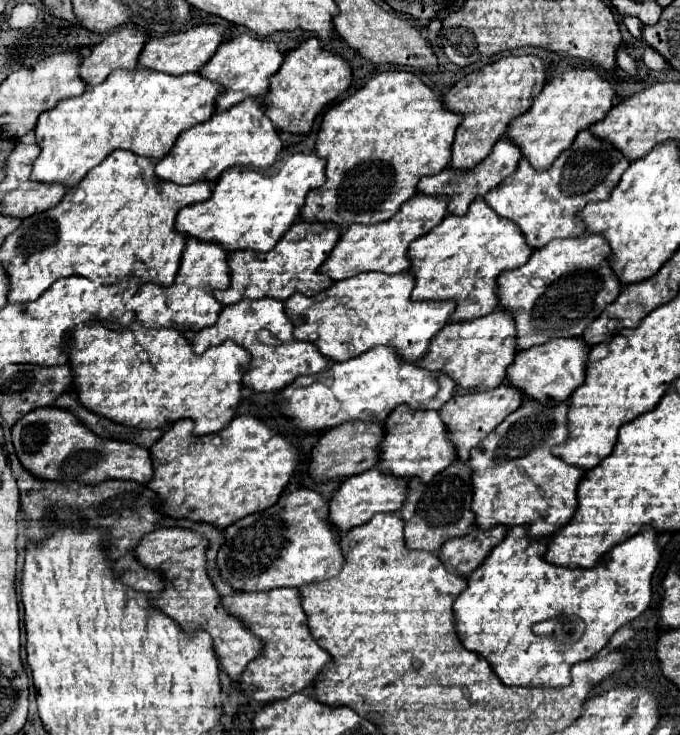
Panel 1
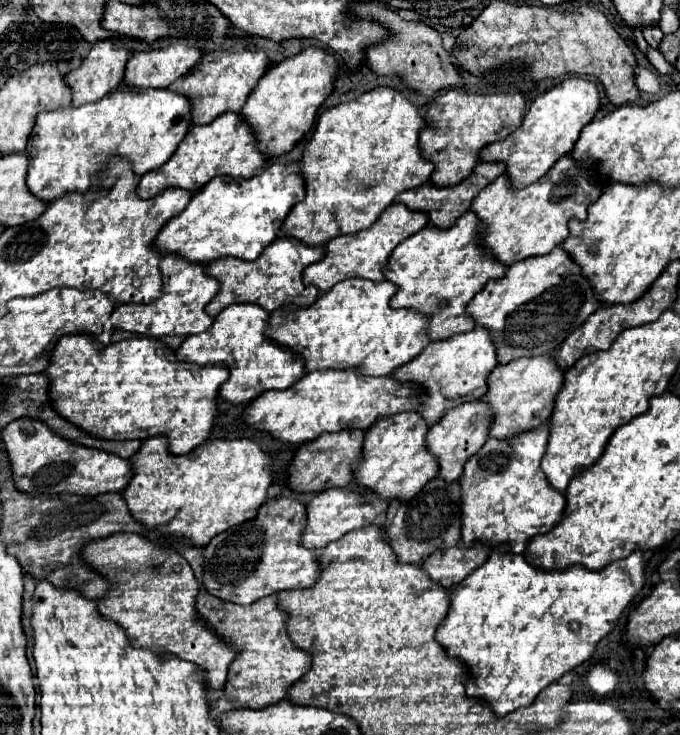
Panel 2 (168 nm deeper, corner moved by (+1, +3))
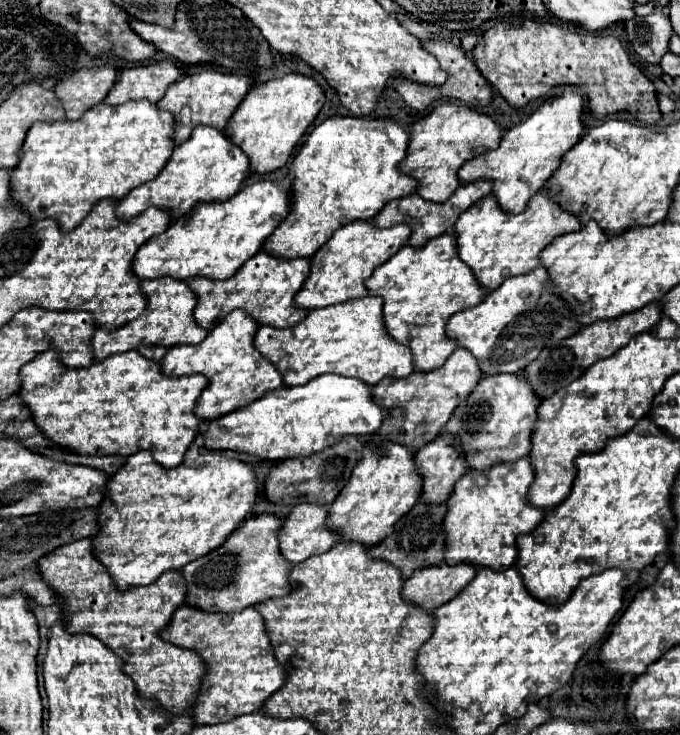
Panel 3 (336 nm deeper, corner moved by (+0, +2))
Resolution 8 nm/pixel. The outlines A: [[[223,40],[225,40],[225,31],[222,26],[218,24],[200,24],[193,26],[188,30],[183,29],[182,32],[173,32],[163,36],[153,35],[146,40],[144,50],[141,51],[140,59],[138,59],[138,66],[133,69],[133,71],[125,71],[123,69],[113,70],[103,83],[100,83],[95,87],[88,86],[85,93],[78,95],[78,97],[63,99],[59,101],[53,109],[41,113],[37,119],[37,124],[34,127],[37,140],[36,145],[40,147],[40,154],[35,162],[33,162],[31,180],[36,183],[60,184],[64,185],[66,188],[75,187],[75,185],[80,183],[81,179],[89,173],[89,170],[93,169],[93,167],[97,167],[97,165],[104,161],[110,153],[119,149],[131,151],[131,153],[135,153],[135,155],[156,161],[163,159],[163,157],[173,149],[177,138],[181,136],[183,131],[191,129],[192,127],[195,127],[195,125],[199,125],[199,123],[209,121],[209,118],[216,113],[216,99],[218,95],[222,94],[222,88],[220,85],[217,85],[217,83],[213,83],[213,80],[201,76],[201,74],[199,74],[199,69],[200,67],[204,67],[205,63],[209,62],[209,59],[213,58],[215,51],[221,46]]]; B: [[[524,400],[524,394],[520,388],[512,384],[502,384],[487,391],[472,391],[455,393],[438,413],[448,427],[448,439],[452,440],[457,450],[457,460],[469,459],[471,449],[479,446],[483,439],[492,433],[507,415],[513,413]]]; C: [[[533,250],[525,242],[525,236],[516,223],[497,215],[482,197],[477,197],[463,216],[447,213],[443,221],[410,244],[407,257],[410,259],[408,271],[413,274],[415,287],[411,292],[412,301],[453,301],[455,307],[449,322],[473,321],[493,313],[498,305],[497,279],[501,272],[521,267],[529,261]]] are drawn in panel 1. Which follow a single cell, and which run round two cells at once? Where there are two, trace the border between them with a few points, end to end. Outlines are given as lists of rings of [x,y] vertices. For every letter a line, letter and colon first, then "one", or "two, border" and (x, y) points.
A: two, border (138, 66), (173, 74), (198, 72)
B: one
C: one

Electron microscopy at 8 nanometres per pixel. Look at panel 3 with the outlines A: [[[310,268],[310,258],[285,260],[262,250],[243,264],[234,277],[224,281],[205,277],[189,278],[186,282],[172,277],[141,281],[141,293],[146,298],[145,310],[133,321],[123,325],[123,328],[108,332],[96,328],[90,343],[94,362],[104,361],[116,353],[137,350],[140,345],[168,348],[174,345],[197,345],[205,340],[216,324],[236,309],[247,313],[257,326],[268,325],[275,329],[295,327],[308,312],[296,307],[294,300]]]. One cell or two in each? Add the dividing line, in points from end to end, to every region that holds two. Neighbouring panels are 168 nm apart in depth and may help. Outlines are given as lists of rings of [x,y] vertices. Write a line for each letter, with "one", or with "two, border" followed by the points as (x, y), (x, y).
A: two, border (186, 282), (185, 284), (192, 291), (196, 299), (192, 309), (192, 317), (208, 332)

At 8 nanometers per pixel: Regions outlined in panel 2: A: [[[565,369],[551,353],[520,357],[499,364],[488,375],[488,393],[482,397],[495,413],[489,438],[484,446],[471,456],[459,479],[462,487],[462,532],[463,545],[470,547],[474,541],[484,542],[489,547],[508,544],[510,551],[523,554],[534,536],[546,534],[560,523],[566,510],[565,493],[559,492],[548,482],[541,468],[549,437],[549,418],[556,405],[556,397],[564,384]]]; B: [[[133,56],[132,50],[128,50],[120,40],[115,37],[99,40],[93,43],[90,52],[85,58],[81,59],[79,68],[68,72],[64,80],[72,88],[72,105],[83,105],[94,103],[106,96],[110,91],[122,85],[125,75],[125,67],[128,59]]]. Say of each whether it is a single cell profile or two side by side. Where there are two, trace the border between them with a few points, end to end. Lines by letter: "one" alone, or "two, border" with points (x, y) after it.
A: two, border (548, 421), (545, 420), (532, 429), (519, 431), (508, 438), (489, 437)
B: one

